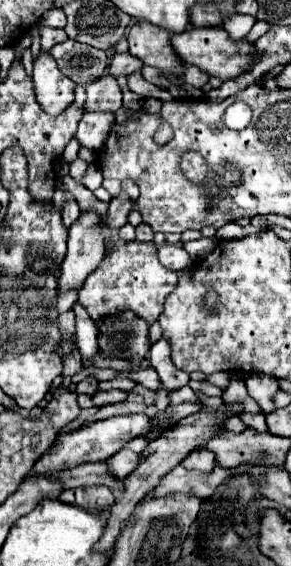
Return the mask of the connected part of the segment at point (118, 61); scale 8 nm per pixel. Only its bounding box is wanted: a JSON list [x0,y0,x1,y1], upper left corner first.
[108,53,142,77]

